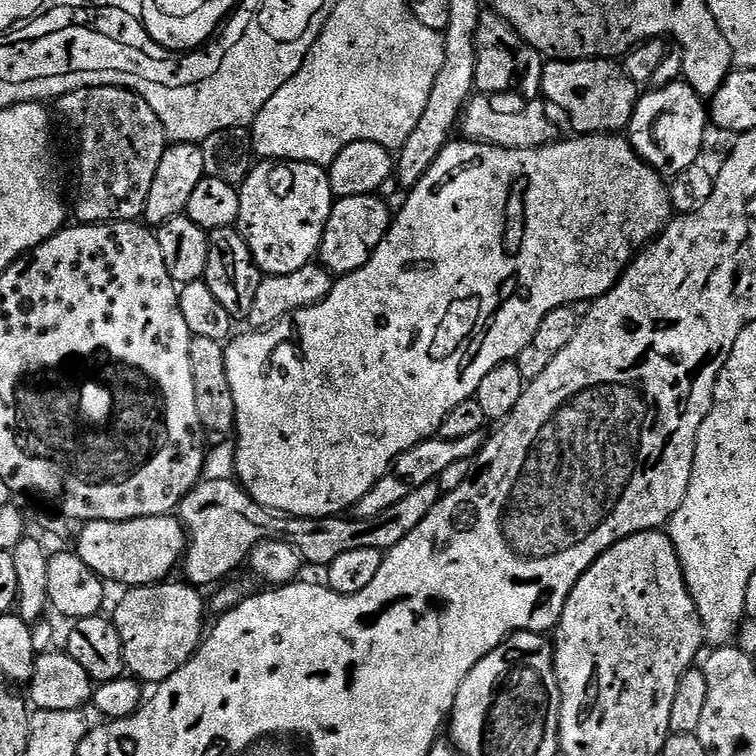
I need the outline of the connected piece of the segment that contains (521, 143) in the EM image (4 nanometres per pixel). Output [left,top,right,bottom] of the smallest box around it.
[458,94,557,150]

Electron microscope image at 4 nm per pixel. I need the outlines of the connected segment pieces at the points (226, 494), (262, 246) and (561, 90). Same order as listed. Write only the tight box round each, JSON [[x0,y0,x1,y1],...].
[[178,479,441,590],[236,162,332,276],[540,58,638,134]]

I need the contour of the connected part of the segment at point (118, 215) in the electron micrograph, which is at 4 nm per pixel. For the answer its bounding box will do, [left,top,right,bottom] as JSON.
[54,85,166,223]

